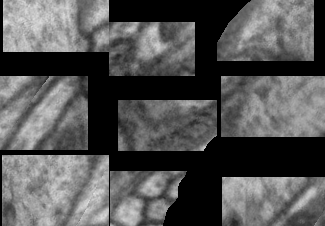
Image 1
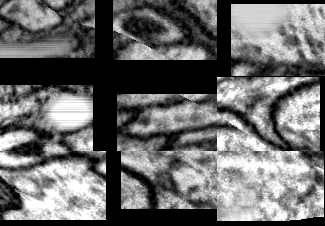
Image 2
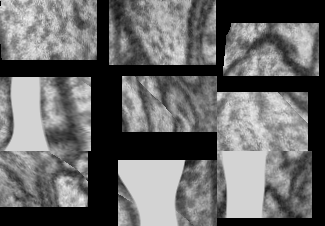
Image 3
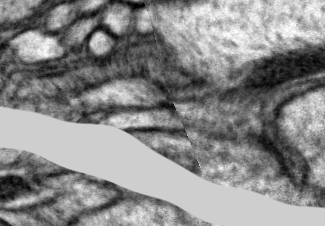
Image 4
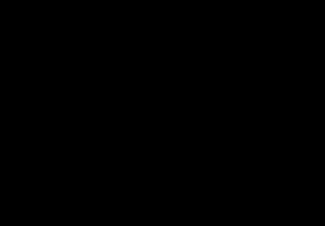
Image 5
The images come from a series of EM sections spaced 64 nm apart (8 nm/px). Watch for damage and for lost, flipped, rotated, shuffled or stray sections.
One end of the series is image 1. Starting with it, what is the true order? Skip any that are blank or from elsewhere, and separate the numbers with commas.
1, 2, 3, 4

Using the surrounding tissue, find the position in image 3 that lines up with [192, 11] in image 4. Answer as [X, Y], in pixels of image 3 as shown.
[182, 59]

